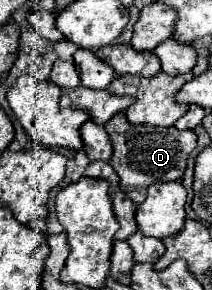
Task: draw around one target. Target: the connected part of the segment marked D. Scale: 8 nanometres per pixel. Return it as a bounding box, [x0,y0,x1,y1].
[84,112,196,204]

